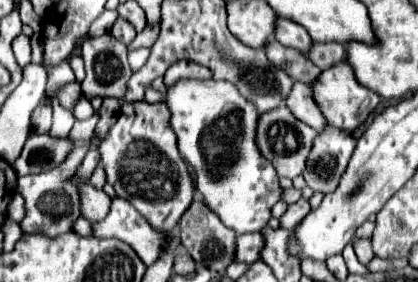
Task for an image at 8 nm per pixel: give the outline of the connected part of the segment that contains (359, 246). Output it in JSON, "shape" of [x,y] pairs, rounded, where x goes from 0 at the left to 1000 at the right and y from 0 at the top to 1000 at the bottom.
{"shape":[[[885,844],[847,851],[847,887],[852,887],[852,901],[871,901],[871,908],[861,908],[861,915],[856,915],[866,943],[876,943],[876,936],[895,915],[895,894],[890,894],[890,872],[885,872]]]}

